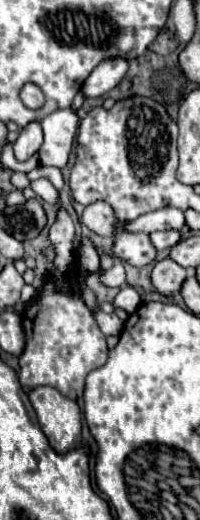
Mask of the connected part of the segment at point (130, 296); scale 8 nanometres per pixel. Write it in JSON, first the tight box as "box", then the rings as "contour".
{"box":[113,285,141,313],"contour":[[[125,285],[125,287],[121,287],[121,291],[117,293],[113,305],[125,309],[127,313],[135,313],[137,307],[141,305],[141,297],[139,297],[139,293],[137,293],[131,285]]]}

